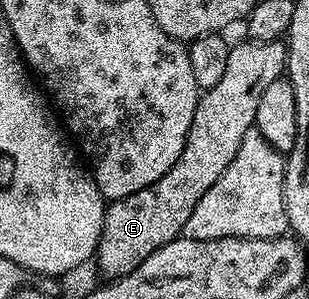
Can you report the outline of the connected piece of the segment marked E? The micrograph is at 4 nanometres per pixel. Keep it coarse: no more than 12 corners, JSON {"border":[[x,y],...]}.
{"border":[[233,43],[182,154],[104,210],[94,264],[130,274],[187,229],[284,72],[283,43]]}

